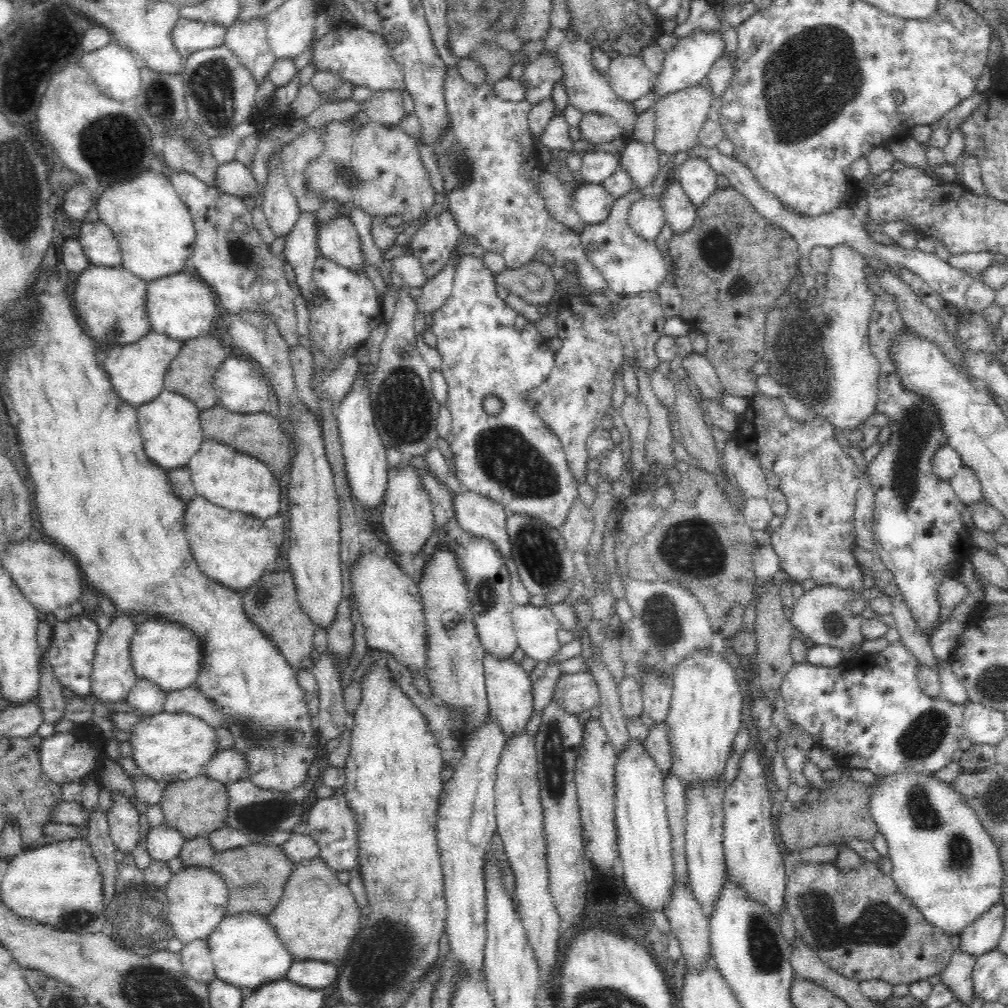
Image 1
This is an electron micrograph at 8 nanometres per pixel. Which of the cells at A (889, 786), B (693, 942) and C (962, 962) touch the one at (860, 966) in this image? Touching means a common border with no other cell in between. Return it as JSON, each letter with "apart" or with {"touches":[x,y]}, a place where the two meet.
{"A":{"touches":[917,907]},"B":"apart","C":{"touches":[948,962]}}

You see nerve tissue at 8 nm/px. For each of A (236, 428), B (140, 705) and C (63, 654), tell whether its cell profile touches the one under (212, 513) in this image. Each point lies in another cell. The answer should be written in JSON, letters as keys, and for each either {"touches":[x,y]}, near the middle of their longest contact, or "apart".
{"A":"apart","B":"apart","C":"apart"}

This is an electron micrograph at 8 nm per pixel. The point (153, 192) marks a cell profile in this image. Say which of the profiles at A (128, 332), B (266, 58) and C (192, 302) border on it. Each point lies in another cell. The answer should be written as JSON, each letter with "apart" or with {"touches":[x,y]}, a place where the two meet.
{"A":{"touches":[133,273]},"B":"apart","C":{"touches":[166,275]}}

